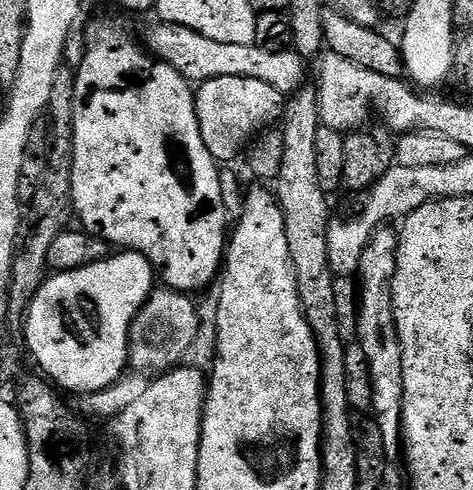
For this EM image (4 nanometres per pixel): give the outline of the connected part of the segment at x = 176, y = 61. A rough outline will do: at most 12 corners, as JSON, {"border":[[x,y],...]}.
{"border":[[156,23],[146,47],[193,84],[262,80],[284,94],[304,82],[296,50],[222,44]]}

